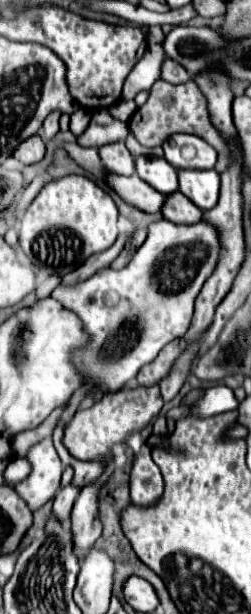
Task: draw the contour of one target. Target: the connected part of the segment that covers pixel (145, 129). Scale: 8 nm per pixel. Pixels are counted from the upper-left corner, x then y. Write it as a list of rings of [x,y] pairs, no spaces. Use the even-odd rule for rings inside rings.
[[[157,80],[151,90],[149,90],[149,98],[143,106],[139,106],[135,110],[135,114],[129,120],[129,130],[135,134],[135,138],[143,144],[143,146],[161,146],[167,138],[171,138],[173,134],[197,134],[203,140],[207,140],[219,154],[217,172],[225,172],[229,168],[229,164],[233,164],[233,146],[229,146],[229,140],[225,136],[221,136],[221,132],[213,126],[211,118],[209,118],[209,110],[207,110],[207,98],[203,96],[203,92],[199,90],[197,84],[193,84],[193,80],[187,80],[185,84],[169,84],[165,80]]]

